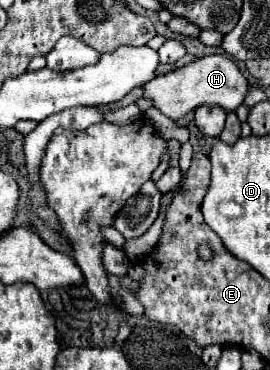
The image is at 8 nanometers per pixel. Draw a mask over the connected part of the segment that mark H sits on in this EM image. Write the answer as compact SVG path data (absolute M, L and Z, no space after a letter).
M208 55L202 59L196 59L162 77L154 77L144 85L144 97L150 97L154 105L172 121L184 119L190 111L194 111L204 103L220 105L226 111L236 111L244 103L246 93L248 93L246 77L242 75L234 59L226 55Z

